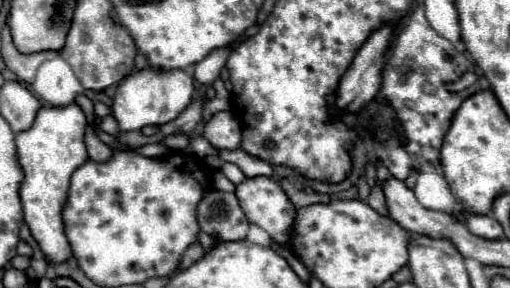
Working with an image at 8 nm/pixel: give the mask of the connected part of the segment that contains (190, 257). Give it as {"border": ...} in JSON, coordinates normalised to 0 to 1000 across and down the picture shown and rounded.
{"border":[[[378,847],[363,882],[359,882],[359,896],[355,896],[355,938],[363,938],[363,931],[371,931],[378,910],[386,910],[390,896],[398,896],[398,861],[394,861],[394,847]]]}

